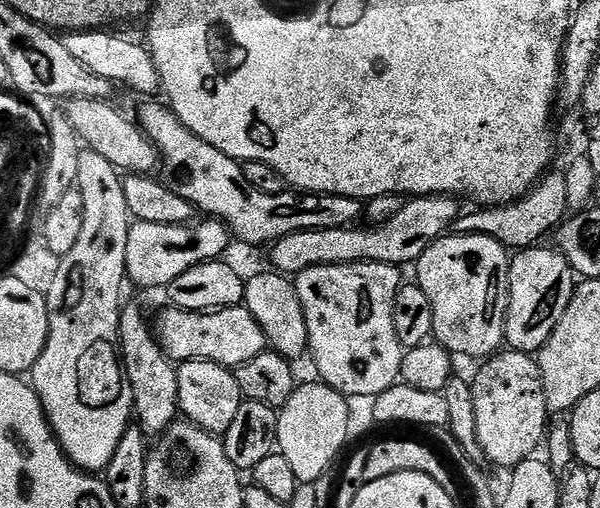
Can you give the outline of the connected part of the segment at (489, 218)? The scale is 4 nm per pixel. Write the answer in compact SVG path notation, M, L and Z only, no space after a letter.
M550 170L533 185L529 191L524 192L519 199L510 204L494 204L492 206L477 206L472 209L462 211L457 217L457 221L453 224L451 232L455 236L486 236L487 238L495 238L495 242L499 242L505 248L510 250L520 250L522 248L532 248L540 245L545 235L554 233L561 227L561 223L570 215L571 209L567 202L567 178L564 171Z

